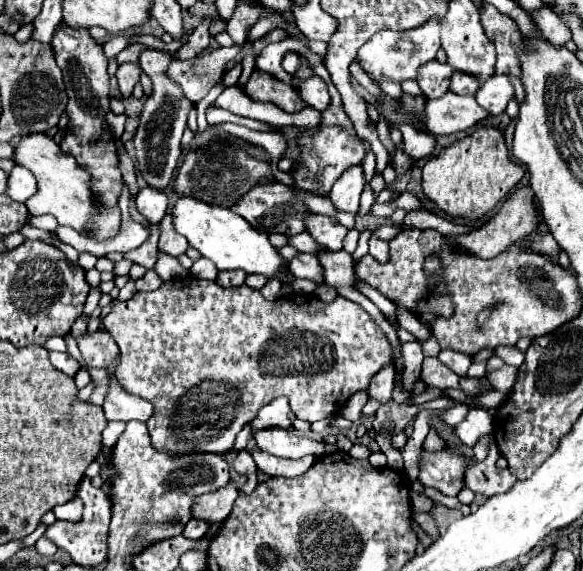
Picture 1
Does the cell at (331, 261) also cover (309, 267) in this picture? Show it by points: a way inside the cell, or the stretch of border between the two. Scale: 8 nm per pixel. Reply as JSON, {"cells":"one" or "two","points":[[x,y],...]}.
{"cells":"two","points":[[316,255],[318,261],[321,263],[322,266],[322,277],[324,277],[324,283]]}

